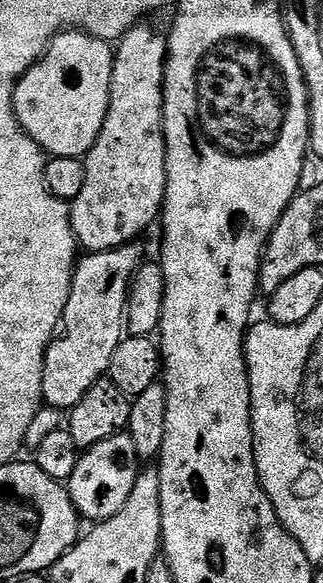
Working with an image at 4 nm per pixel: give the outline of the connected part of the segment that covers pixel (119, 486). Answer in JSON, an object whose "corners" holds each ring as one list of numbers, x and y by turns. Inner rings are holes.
{"corners":[[128,434,104,438,104,442,96,442,96,446,85,449,68,481,68,491,79,517,83,521,101,522,120,514,136,486,139,471,136,446,132,446,132,438]]}

